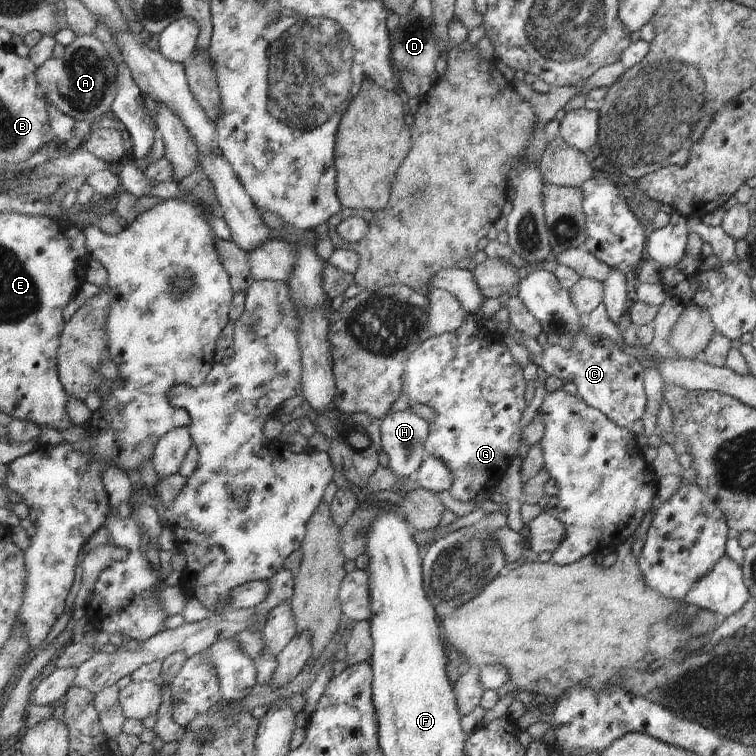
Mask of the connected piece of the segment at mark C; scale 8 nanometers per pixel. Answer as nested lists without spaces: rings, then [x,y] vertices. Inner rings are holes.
[[[578,331],[573,336],[571,349],[546,346],[538,364],[547,375],[553,375],[563,382],[572,382],[577,388],[576,395],[589,407],[595,407],[611,419],[617,427],[631,430],[633,423],[644,414],[643,368],[634,357],[621,352],[619,346],[603,334],[590,336],[586,331]]]

